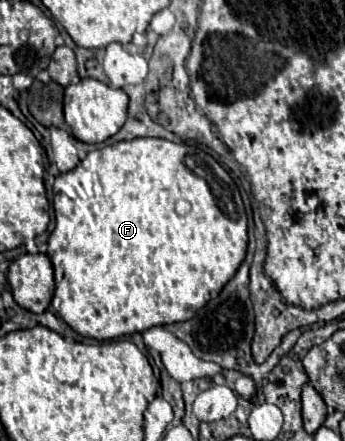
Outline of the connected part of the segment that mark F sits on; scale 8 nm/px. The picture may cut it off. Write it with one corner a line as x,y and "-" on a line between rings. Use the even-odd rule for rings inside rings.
143,137
132,141
118,141
114,145
106,145
98,151
88,153
88,157
68,173
62,173
54,181
54,213
56,213
56,227
48,239
48,257
54,265
56,277
56,293
52,303
56,303
58,315
80,335
106,341
118,339
132,333
144,333
156,325
170,325
192,319
212,297
216,297
222,287
234,277
236,269
246,257
248,245
248,217
246,209
238,191
238,185
230,177
230,173
206,151
186,143
172,143
162,138

